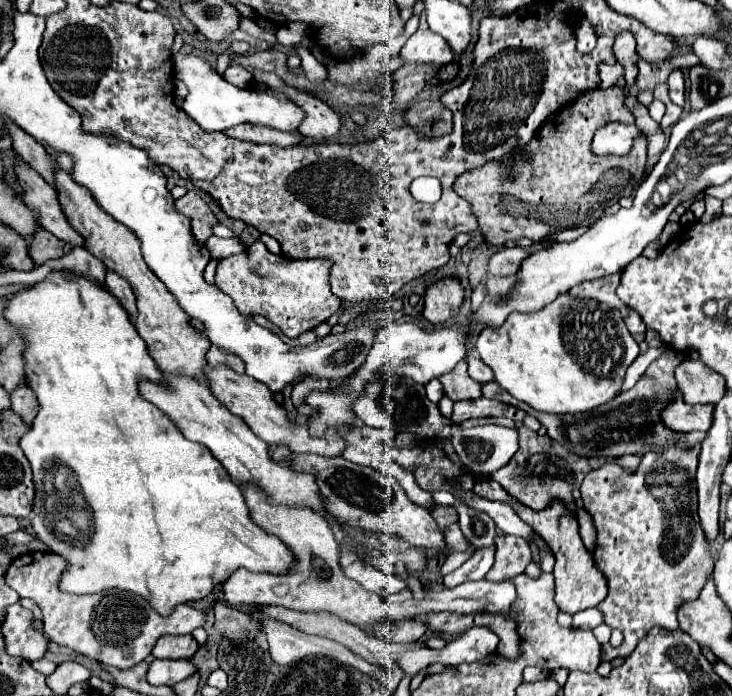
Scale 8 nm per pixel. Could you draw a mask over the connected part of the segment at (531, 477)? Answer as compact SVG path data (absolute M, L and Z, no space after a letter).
M528 430L528 454L514 454L512 460L502 468L496 471L491 477L498 482L508 494L512 494L516 500L520 500L524 506L540 512L544 508L548 508L548 504L552 500L562 502L564 506L572 508L572 512L576 514L579 532L582 542L587 551L592 552L596 542L596 529L594 527L591 516L583 508L577 508L572 496L574 488L580 488L580 482L584 480L584 476L598 468L604 462L614 462L618 466L622 466L624 470L636 470L636 466L640 466L640 456L620 456L620 458L604 458L604 460L596 460L596 458L582 458L572 454L570 450L564 450L564 446L560 446L554 440L544 440L540 438L540 442L536 442L536 438L532 438L532 430Z

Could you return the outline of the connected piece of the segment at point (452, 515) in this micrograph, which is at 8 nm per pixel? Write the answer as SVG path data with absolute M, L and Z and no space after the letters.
M434 506L434 510L430 510L432 516L436 518L436 524L440 526L440 530L444 530L444 528L448 528L450 524L456 524L456 522L458 522L456 510L448 510L448 508L450 508L450 506Z

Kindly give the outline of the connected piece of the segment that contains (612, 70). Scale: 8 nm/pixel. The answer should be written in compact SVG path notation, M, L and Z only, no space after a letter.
M616 62L614 66L608 66L604 70L600 70L600 78L602 78L602 84L600 88L610 88L610 86L616 86L620 78L624 78L624 66L620 62Z

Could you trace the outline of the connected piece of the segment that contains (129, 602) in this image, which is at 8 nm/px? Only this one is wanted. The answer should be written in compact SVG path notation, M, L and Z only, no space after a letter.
M28 552L16 558L8 572L6 582L20 598L34 600L44 614L44 634L60 644L68 646L92 660L98 660L116 668L130 668L152 654L154 644L164 634L190 634L194 628L204 626L206 614L186 604L176 606L168 618L160 618L140 594L128 594L126 590L102 590L98 594L68 594L60 590L60 574L66 570L64 558L50 552Z

